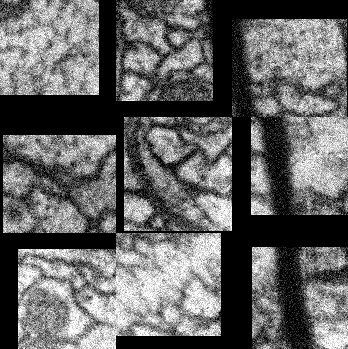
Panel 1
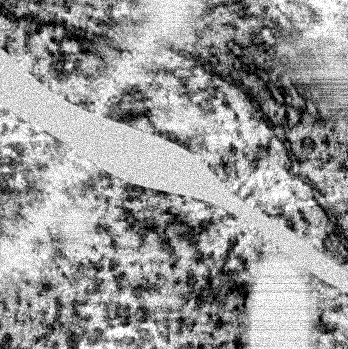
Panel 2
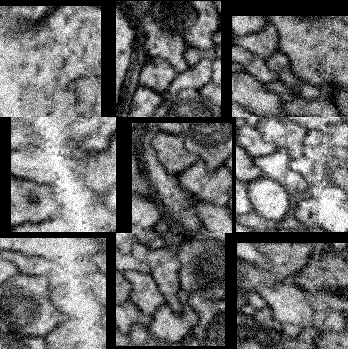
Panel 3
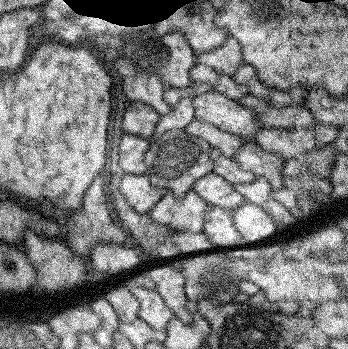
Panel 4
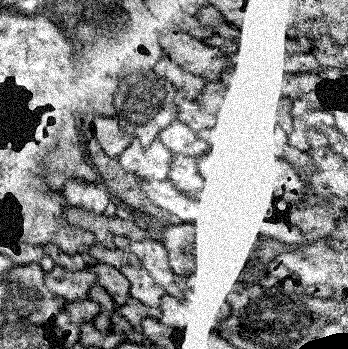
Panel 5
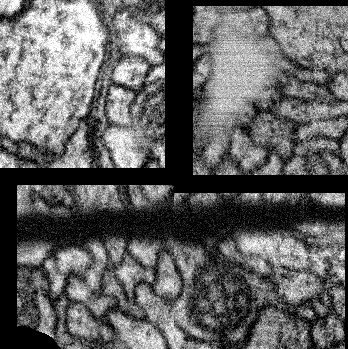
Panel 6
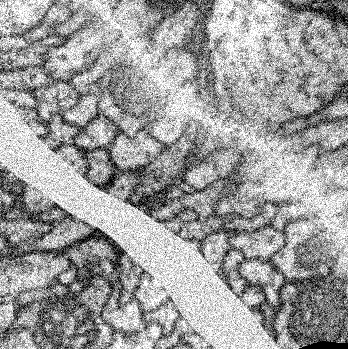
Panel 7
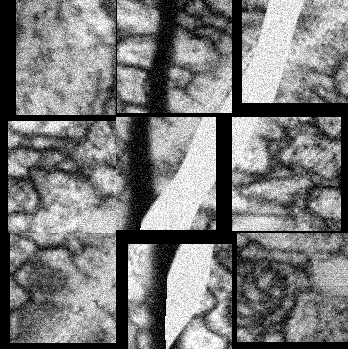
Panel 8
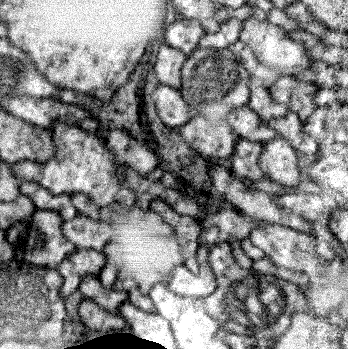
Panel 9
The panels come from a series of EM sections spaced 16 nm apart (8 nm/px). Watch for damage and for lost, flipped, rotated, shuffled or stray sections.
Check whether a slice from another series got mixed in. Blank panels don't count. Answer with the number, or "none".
2

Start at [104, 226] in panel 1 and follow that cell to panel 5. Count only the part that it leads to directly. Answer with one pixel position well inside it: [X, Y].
[76, 194]

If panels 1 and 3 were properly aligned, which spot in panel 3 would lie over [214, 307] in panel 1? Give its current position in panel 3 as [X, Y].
[177, 331]

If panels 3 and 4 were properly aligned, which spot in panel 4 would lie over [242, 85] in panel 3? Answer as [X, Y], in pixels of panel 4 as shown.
[212, 105]

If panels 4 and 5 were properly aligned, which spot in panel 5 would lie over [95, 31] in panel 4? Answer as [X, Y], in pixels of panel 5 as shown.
[54, 0]

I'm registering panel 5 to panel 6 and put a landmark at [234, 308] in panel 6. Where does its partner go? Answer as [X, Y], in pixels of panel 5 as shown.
[294, 326]

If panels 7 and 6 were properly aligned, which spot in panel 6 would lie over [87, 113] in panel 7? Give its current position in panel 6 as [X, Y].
[240, 152]

